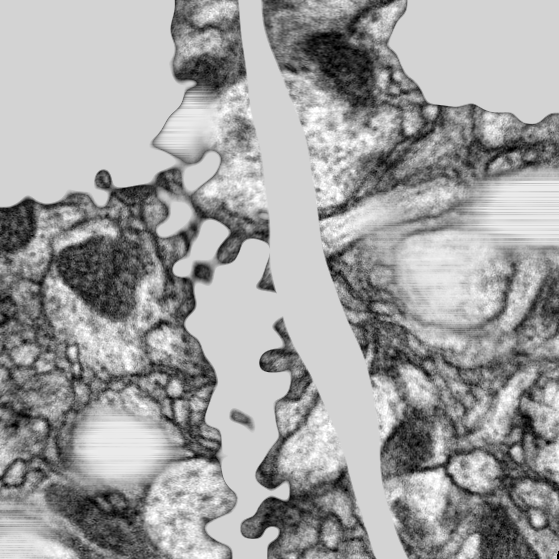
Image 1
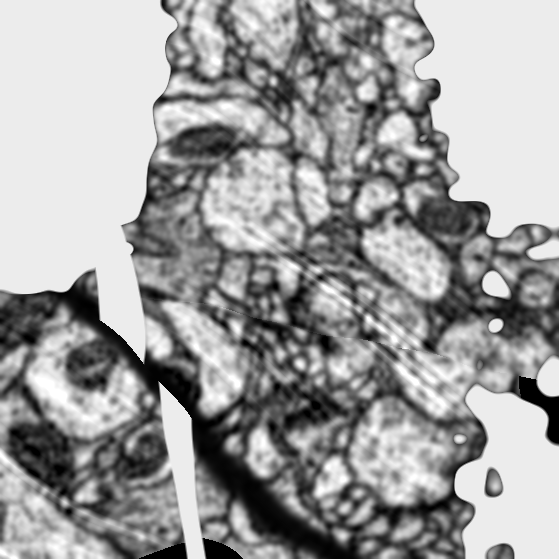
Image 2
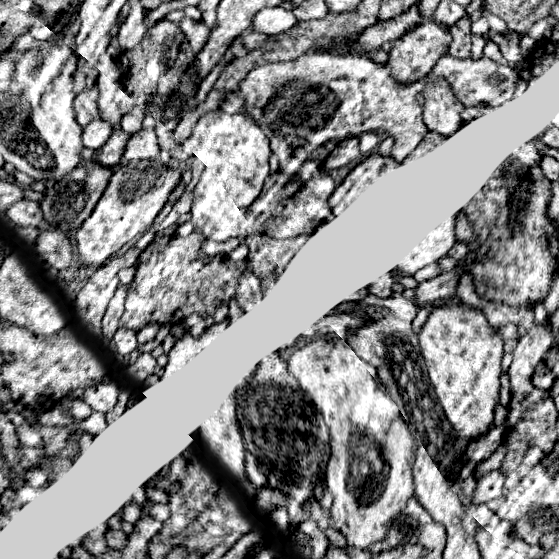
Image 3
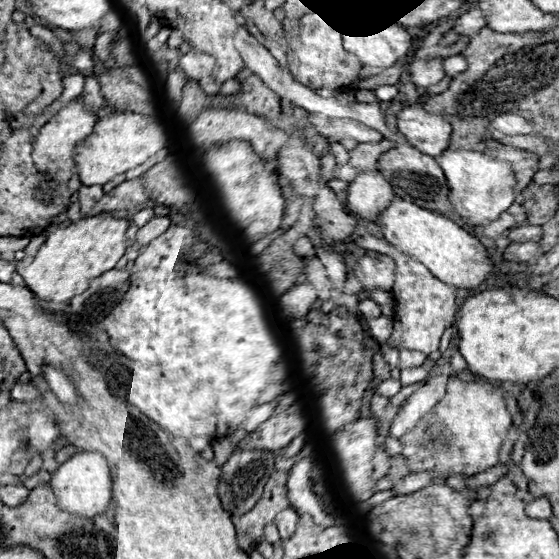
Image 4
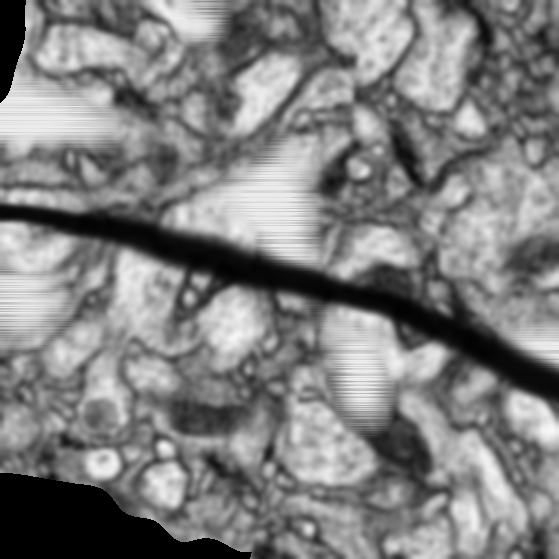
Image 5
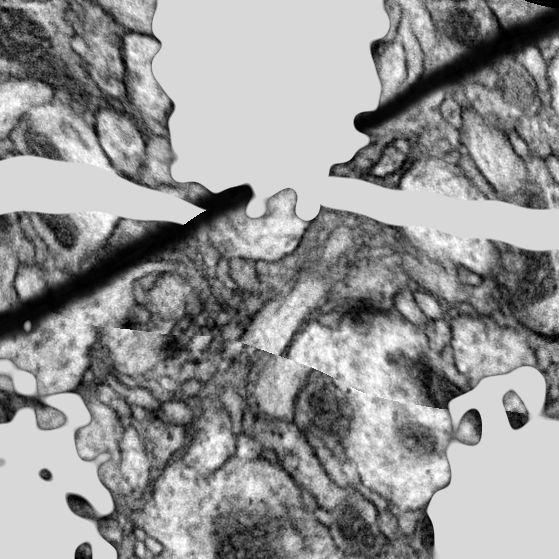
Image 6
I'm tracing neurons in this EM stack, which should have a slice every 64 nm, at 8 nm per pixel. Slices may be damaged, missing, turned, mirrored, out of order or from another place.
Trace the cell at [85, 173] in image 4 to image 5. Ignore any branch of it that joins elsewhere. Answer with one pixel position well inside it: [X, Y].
[231, 323]

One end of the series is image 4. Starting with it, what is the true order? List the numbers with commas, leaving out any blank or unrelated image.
4, 1, 6, 2, 5, 3

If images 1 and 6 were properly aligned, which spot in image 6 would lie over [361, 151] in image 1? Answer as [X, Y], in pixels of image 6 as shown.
[372, 336]

